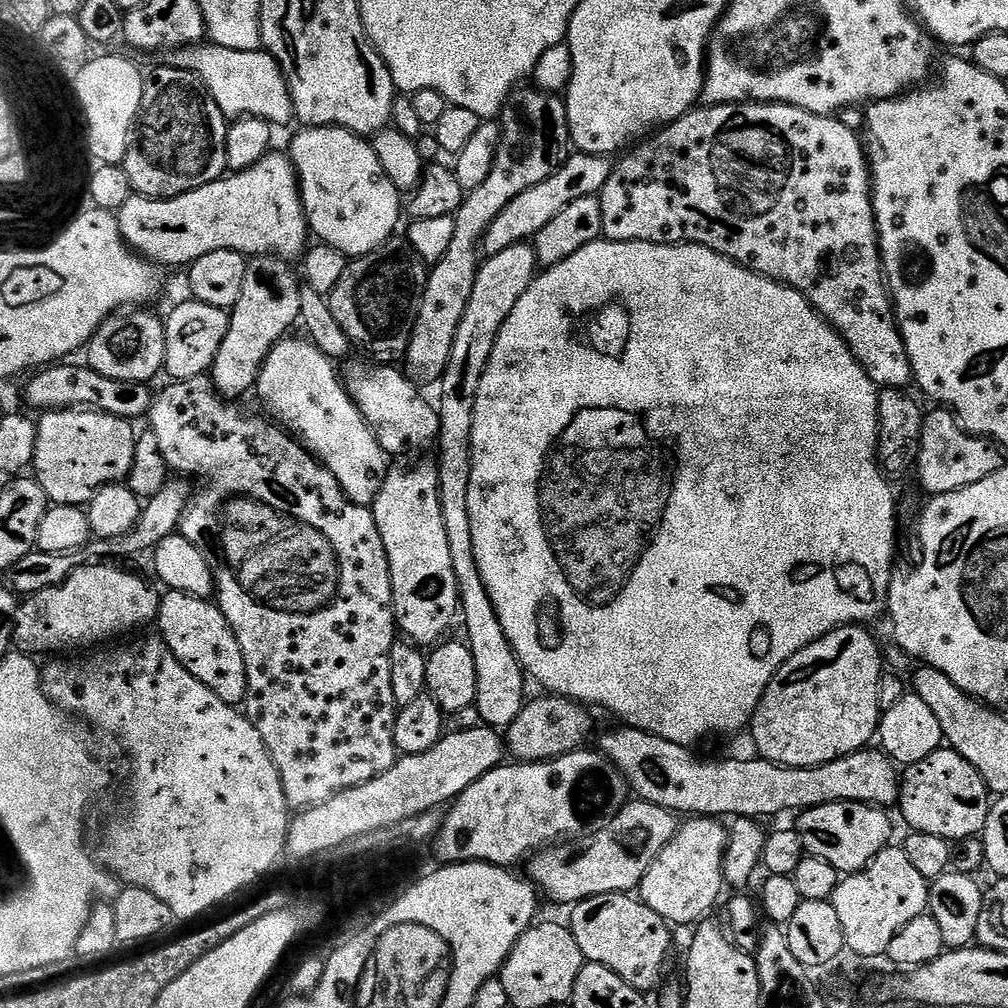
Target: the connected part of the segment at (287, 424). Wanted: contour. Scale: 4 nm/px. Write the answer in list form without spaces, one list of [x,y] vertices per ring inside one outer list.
[[[285,338],[272,348],[260,371],[255,391],[260,392],[261,402],[268,407],[267,415],[302,442],[309,454],[334,474],[344,493],[356,504],[370,506],[388,476],[390,457],[376,441],[356,403],[348,397],[333,359],[307,338],[292,339]]]

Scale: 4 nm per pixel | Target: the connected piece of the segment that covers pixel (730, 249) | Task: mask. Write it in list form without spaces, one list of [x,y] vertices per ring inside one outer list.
[[[714,104],[697,106],[678,118],[673,124],[661,128],[651,138],[633,147],[623,157],[621,164],[612,169],[606,186],[600,191],[602,206],[603,239],[614,242],[650,242],[651,244],[701,244],[718,254],[728,256],[751,272],[777,280],[779,284],[798,290],[812,303],[813,308],[835,328],[841,341],[854,354],[854,358],[870,374],[880,388],[907,389],[913,383],[910,358],[902,342],[900,327],[896,325],[896,314],[892,298],[884,278],[884,266],[880,263],[880,235],[876,233],[876,215],[872,209],[872,178],[870,161],[865,145],[836,116],[810,114],[789,104]]]

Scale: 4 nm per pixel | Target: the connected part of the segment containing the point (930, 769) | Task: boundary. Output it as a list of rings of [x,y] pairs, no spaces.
[[[941,746],[930,758],[922,758],[922,762],[914,762],[903,769],[900,776],[900,799],[898,809],[911,831],[922,834],[934,834],[934,838],[942,838],[949,842],[963,842],[979,837],[988,821],[990,793],[986,782],[982,782],[982,774],[962,758],[954,749]]]

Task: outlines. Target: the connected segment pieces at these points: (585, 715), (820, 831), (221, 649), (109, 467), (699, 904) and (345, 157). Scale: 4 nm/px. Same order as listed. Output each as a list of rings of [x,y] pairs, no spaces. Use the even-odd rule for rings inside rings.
[[[540,694],[537,700],[529,699],[518,718],[506,729],[506,748],[511,759],[525,764],[537,760],[554,760],[571,752],[583,749],[592,732],[592,716],[587,707],[565,696]]]
[[[823,804],[799,813],[794,831],[802,838],[807,855],[817,856],[842,874],[862,872],[883,848],[889,847],[892,820],[875,804]]]
[[[171,590],[165,591],[160,598],[159,639],[190,670],[198,682],[202,682],[222,702],[233,706],[243,705],[246,694],[246,662],[242,658],[242,646],[238,646],[238,638],[230,626],[230,622],[222,614],[219,603],[212,600],[194,598],[190,594],[182,594]]]
[[[48,410],[41,416],[44,417],[38,420],[37,449],[34,450],[30,468],[53,505],[87,506],[92,503],[93,490],[127,481],[130,466],[134,466],[134,450],[138,439],[137,429],[132,429],[135,428],[133,421],[91,410]]]
[[[716,818],[685,819],[662,854],[654,858],[650,870],[646,870],[638,889],[639,899],[669,925],[701,923],[719,902],[720,891],[725,891],[724,851],[728,845],[728,828],[720,824],[723,823]]]
[[[304,128],[292,140],[290,159],[300,181],[300,197],[311,235],[319,243],[334,246],[334,250],[342,255],[355,258],[370,254],[393,239],[395,232],[392,231],[400,224],[400,212],[402,216],[402,194],[394,182],[386,178],[386,170],[382,170],[378,154],[374,154],[365,137],[355,136],[344,128]]]

